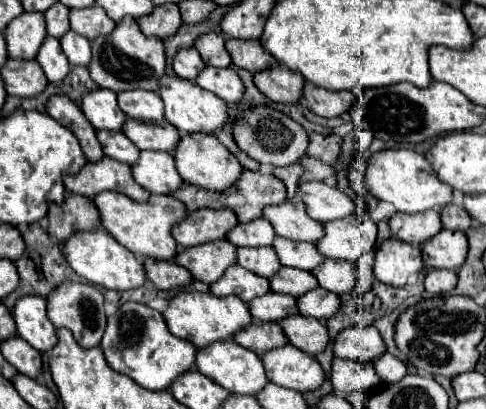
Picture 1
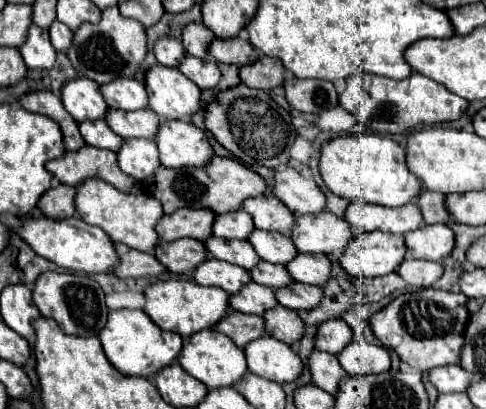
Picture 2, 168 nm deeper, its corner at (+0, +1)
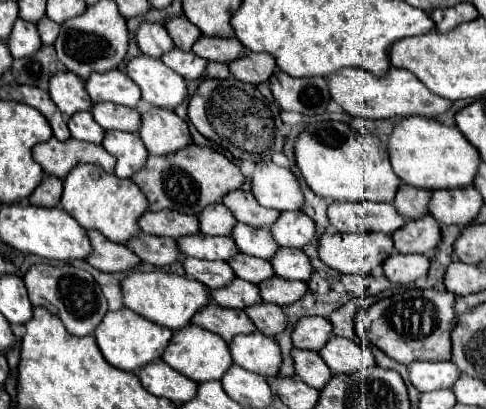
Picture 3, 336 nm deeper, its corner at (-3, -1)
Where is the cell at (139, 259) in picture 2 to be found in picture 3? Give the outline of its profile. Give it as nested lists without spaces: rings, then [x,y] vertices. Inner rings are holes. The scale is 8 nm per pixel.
[[[87,230],[87,238],[91,240],[93,248],[87,256],[87,262],[101,272],[123,272],[141,262],[125,244],[107,240],[99,230]]]

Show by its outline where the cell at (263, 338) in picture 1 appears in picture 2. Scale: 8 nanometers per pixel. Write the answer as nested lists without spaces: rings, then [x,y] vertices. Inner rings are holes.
[[[234,312],[232,318],[224,318],[224,322],[220,322],[220,326],[216,326],[216,330],[226,334],[240,348],[266,336],[262,316],[250,316],[250,314],[240,314],[240,312]]]

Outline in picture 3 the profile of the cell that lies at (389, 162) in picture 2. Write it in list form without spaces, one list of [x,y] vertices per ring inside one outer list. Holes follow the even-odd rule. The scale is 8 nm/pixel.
[[[311,122],[303,128],[303,132],[295,138],[295,162],[297,168],[307,182],[307,186],[321,198],[333,202],[357,202],[357,200],[369,200],[369,202],[391,202],[395,196],[395,188],[401,184],[401,180],[395,176],[389,160],[387,160],[387,146],[373,134],[359,132],[353,126],[345,122]]]

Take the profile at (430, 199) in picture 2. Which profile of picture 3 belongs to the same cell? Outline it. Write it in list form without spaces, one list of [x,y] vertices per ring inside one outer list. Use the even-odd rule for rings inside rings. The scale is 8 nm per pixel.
[[[399,184],[395,198],[393,198],[393,206],[395,210],[405,218],[405,220],[417,220],[421,216],[427,216],[427,200],[431,198],[429,190],[423,188],[411,188],[409,184]]]

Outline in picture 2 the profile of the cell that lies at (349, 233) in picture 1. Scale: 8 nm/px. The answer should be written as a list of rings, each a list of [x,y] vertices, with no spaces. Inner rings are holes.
[[[332,212],[298,216],[292,232],[294,246],[308,254],[342,254],[354,238],[350,222]]]

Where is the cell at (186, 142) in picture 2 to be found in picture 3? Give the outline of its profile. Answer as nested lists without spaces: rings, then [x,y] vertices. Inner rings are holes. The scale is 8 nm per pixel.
[[[151,108],[149,112],[141,114],[137,134],[149,154],[171,154],[191,144],[187,122],[167,108]]]

